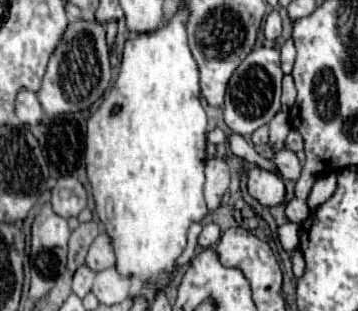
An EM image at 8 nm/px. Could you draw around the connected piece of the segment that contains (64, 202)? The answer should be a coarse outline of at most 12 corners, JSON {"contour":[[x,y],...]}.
{"contour":[[59,178],[51,206],[63,218],[87,206],[87,192],[77,178]]}

